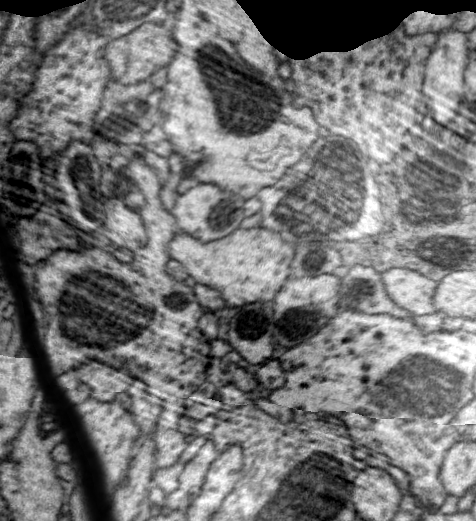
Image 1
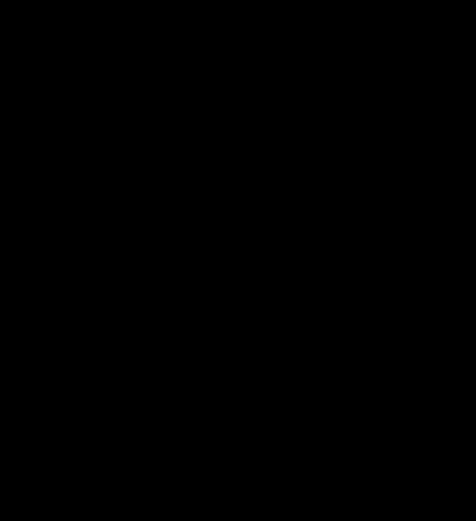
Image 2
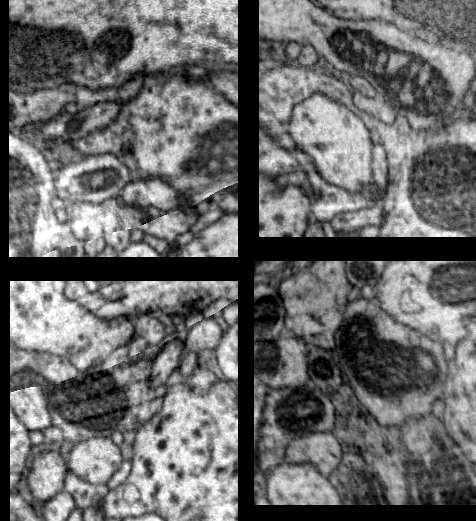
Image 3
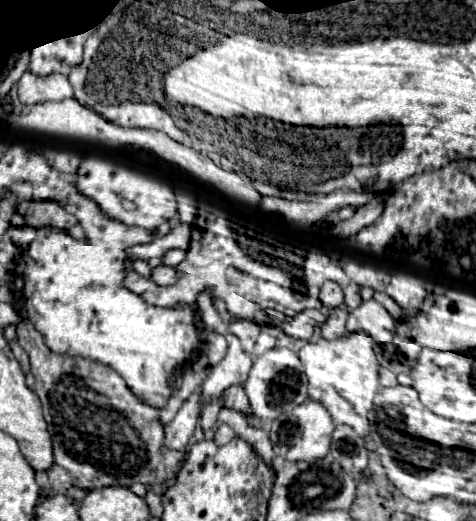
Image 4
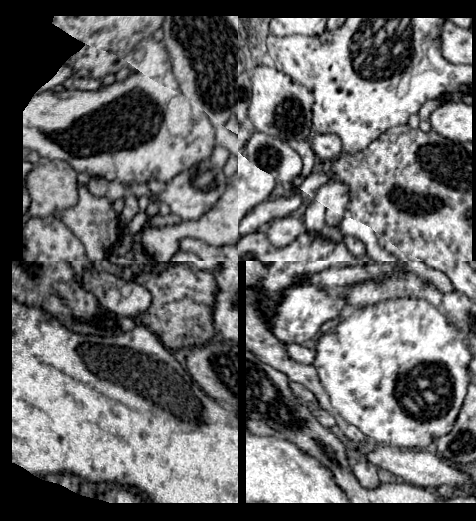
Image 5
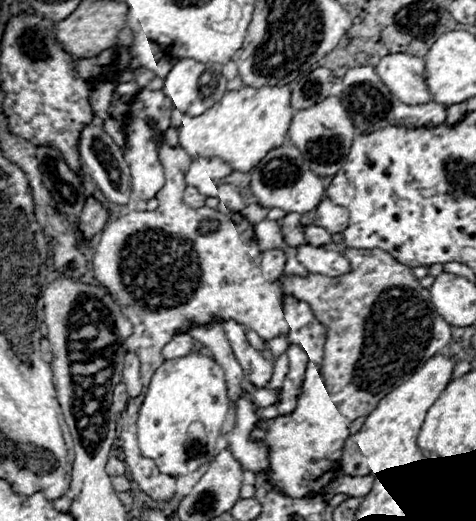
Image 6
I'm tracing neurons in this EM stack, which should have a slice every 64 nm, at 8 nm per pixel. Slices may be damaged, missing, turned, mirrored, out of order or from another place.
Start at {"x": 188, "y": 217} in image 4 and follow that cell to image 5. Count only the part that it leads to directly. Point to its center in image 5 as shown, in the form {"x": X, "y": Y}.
{"x": 298, "y": 353}

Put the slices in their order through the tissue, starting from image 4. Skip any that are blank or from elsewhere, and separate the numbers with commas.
4, 3, 6, 1, 5

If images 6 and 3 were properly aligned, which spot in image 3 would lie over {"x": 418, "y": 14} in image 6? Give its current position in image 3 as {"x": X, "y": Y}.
{"x": 370, "y": 497}

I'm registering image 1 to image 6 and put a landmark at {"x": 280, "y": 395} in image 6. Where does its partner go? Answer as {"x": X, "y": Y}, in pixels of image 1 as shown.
{"x": 170, "y": 476}

